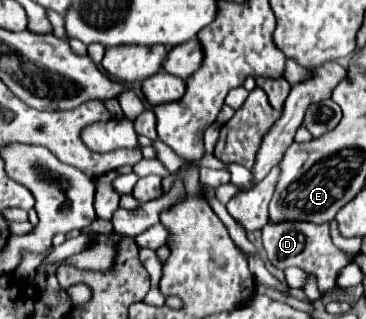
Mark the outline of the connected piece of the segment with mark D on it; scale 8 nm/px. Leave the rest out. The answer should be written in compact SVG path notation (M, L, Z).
M271 222L263 228L263 248L267 258L279 268L297 266L317 276L318 289L323 296L329 294L337 286L336 278L339 270L349 264L349 257L331 244L329 224L315 226L313 222Z

